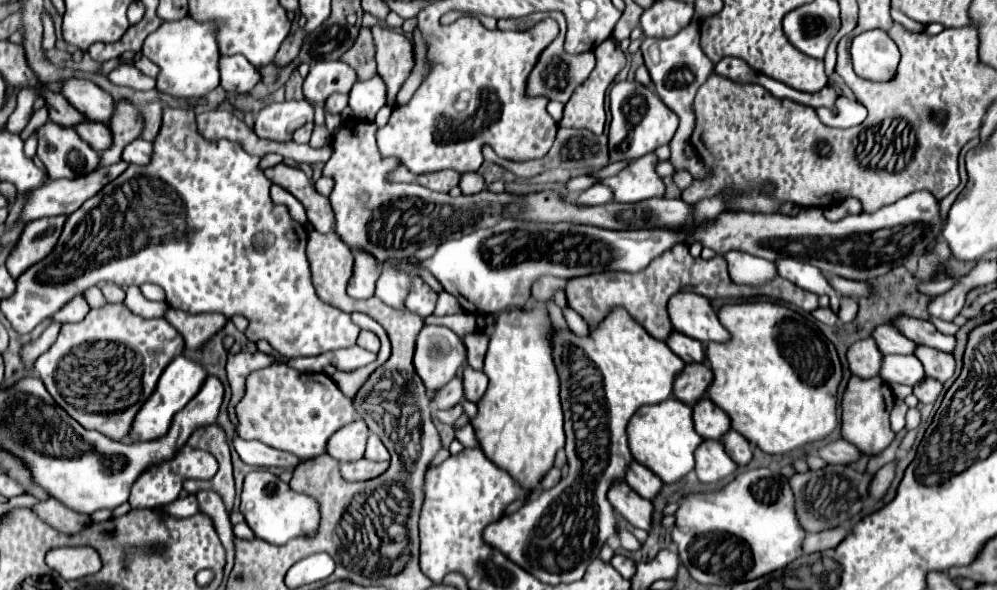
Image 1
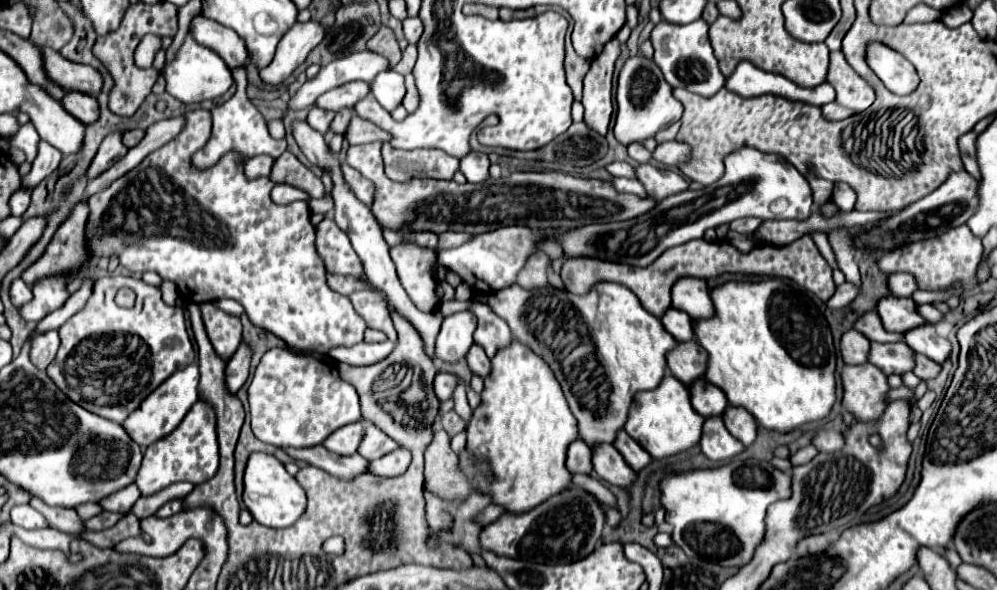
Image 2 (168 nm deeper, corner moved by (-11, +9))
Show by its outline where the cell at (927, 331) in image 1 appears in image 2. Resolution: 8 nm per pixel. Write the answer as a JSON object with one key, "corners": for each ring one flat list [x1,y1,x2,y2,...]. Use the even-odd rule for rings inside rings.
{"corners":[[893,295,881,297,877,301,877,315,887,331,897,333,905,333,925,323,923,317,917,313,917,305,911,297,893,297]]}

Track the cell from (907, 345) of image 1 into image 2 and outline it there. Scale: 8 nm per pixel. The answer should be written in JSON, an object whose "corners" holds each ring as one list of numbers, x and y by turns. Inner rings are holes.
{"corners":[[867,311,863,313,855,323,853,329,863,333,869,341,879,341,879,343,891,343,891,341,901,341,903,333,889,333,883,329,879,315,875,311]]}

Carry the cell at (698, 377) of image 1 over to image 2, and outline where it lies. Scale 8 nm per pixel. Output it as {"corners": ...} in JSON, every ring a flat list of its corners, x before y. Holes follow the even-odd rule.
{"corners":[[697,341,677,343,675,349,667,353,667,367,673,377,681,383,689,385,691,381,699,379,707,369,707,353,701,349]]}

